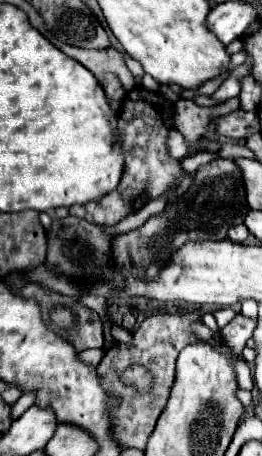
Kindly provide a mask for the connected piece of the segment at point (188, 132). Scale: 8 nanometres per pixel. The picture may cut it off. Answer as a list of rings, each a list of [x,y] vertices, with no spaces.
[[[231,98],[229,102],[217,106],[217,108],[201,108],[197,104],[193,104],[191,100],[177,100],[175,102],[175,128],[183,134],[185,142],[189,144],[191,150],[195,150],[195,144],[197,140],[205,134],[207,130],[207,124],[209,124],[209,118],[211,116],[217,116],[217,114],[229,114],[233,110],[239,108],[239,100],[237,98]]]

